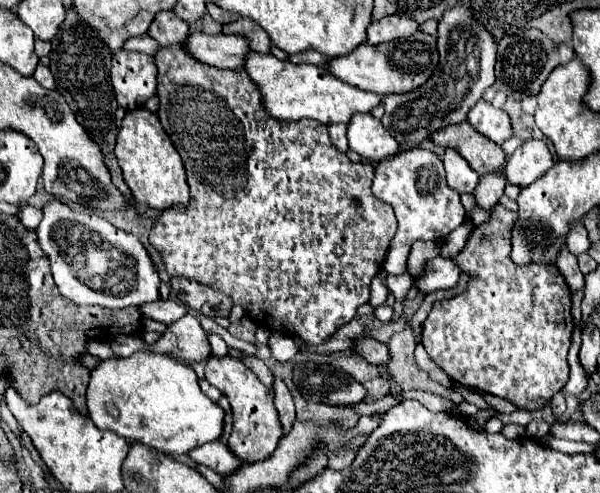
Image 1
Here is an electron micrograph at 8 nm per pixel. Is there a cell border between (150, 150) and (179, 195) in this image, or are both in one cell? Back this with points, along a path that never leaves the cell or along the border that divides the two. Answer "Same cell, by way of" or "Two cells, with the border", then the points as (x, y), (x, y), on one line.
Same cell, by way of (165, 181)

